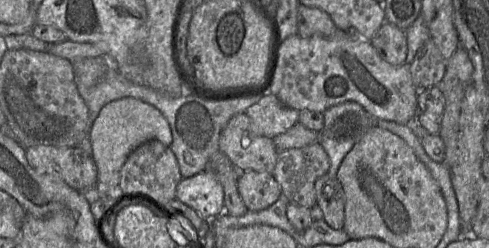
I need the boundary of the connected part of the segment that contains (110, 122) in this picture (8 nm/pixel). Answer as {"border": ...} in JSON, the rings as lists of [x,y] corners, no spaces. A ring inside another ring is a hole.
{"border":[[[126,97],[111,101],[100,110],[90,128],[89,140],[97,167],[98,183],[102,188],[107,188],[119,185],[122,166],[134,149],[149,140],[158,140],[170,147],[173,137],[168,121],[156,107]]]}

